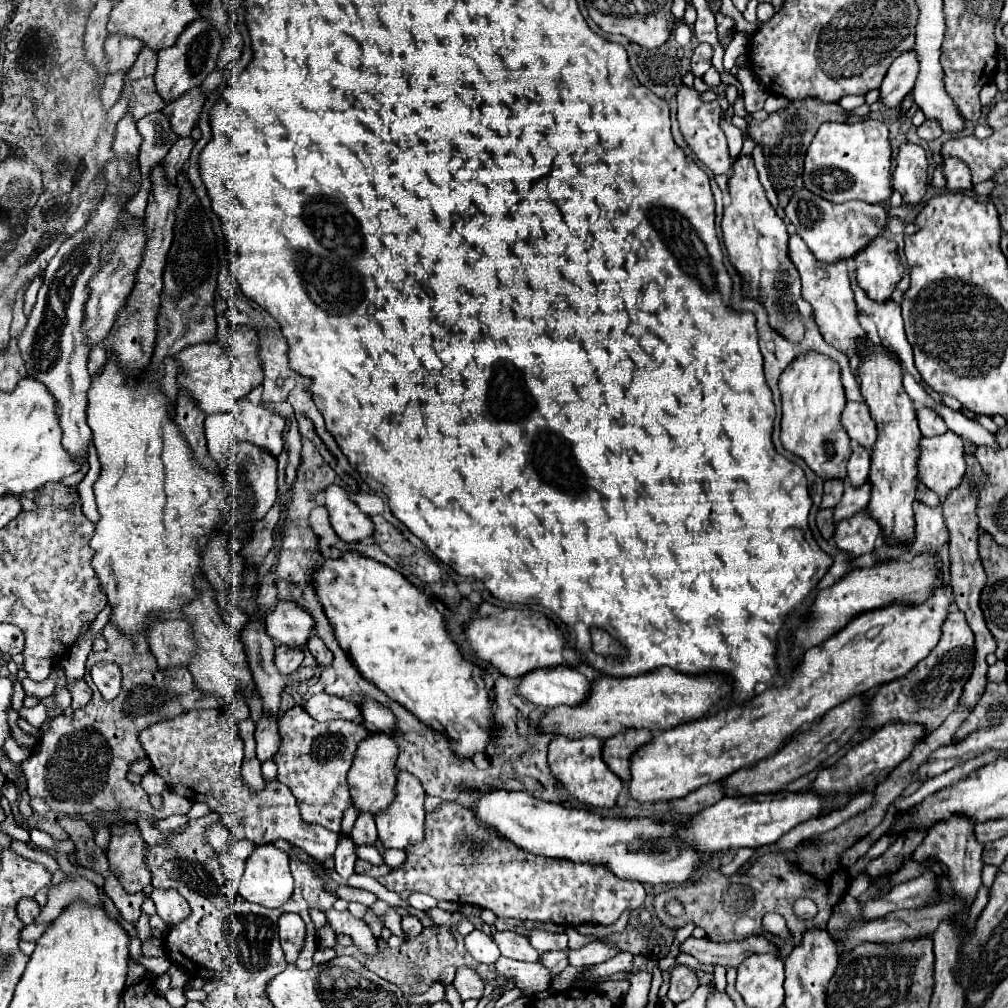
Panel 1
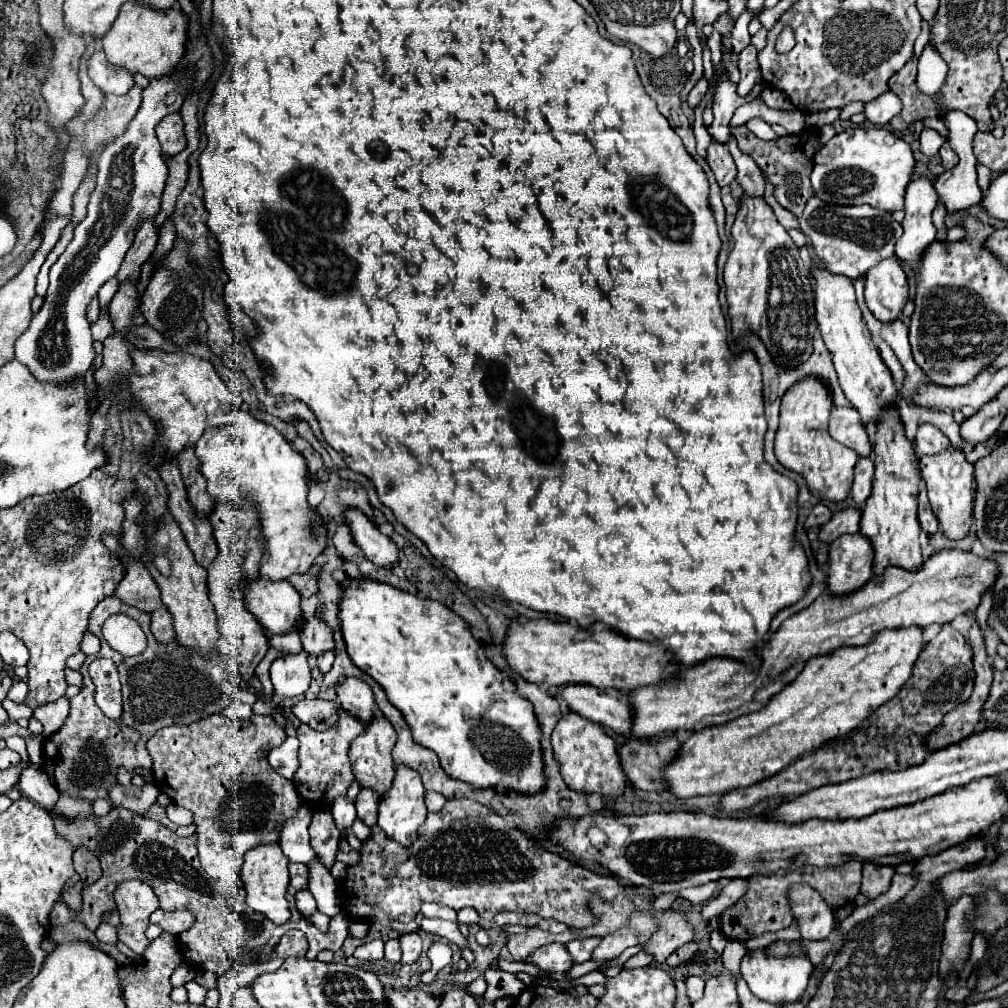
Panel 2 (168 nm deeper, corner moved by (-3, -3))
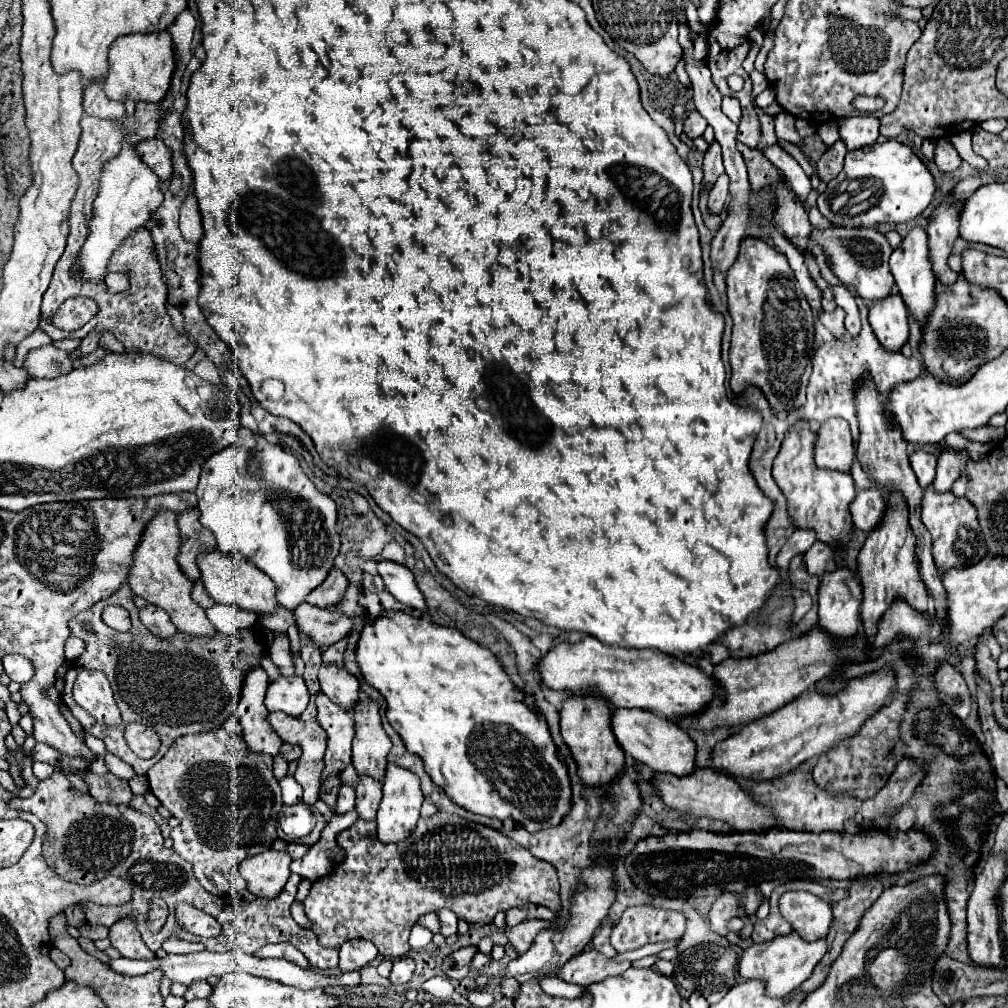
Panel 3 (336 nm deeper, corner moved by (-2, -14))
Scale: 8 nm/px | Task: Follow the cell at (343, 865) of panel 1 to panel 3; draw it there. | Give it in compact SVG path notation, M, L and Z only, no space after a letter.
M343 784L337 798L337 814L345 814L355 806L355 788L349 784Z

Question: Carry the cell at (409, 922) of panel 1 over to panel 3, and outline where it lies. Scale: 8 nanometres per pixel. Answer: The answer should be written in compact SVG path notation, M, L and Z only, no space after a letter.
M405 956L405 958L397 960L393 964L393 970L391 970L391 976L389 976L391 984L395 984L395 986L407 984L411 980L411 976L413 976L413 970L415 970L415 962L411 958Z

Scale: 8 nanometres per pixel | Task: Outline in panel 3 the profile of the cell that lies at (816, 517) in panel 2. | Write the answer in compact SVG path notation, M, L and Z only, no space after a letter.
M795 530L791 534L791 538L787 540L787 544L779 550L779 554L777 554L777 566L781 570L787 570L791 558L797 556L797 554L805 554L813 546L813 542L815 542L815 532Z

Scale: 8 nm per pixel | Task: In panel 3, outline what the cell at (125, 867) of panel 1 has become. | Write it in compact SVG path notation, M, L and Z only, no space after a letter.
M125 918L125 920L119 920L117 924L113 924L109 928L109 940L111 940L111 946L125 958L153 958L155 954L143 944L139 932L137 932L137 926L133 920Z

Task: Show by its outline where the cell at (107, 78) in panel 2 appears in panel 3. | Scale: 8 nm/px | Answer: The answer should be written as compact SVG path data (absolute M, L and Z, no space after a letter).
M93 82L85 88L83 110L89 116L107 118L107 120L119 120L125 116L125 104L107 100L107 96L103 92L103 84L97 84L97 82Z

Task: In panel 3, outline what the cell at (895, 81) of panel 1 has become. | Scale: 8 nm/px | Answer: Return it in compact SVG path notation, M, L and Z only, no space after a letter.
M853 116L837 124L841 142L845 142L847 150L865 148L869 144L875 144L879 138L879 120L875 116Z

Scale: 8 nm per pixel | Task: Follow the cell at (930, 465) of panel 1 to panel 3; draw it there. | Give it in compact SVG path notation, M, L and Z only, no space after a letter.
M933 486L925 488L921 502L921 522L931 534L933 562L941 574L945 574L949 568L967 568L971 564L977 564L987 554L983 534L979 532L975 508L967 502L967 498L955 498L951 492L937 494Z

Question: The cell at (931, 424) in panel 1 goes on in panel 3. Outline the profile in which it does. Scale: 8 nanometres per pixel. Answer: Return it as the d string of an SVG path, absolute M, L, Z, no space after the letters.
M917 450L913 452L913 456L909 458L911 460L911 468L917 476L917 482L921 488L927 488L931 486L933 478L935 478L935 468L937 468L937 458L931 456L929 452L923 452L923 450Z

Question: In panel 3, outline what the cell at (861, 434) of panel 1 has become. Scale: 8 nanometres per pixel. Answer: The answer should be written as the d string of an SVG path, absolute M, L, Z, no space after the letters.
M831 418L817 430L815 464L827 470L849 472L855 456L849 424L843 418Z

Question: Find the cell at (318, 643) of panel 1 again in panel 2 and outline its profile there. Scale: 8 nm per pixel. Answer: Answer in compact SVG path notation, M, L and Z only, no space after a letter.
M316 615L298 621L298 633L304 645L304 651L310 655L320 655L330 649L334 649L334 639L332 639L332 629L324 621L320 621Z

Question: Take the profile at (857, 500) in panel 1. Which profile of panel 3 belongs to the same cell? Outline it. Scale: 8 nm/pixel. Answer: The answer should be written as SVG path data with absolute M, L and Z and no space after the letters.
M815 542L809 548L809 552L803 554L803 562L805 562L807 572L811 572L817 578L821 578L825 572L833 572L835 570L833 550L831 550L831 546L827 546L823 542Z

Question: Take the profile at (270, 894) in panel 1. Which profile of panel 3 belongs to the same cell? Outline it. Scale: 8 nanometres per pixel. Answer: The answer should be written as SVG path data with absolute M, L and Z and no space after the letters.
M269 848L259 856L243 860L241 874L247 880L249 892L259 898L275 898L289 880L291 856L283 850Z

